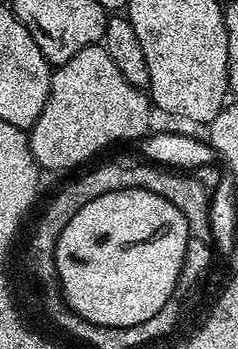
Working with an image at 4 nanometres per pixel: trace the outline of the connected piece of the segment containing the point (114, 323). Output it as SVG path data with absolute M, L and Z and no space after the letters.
M116 189L115 192L101 194L100 198L92 198L92 202L88 202L88 206L80 206L80 210L76 210L76 214L72 214L68 226L64 226L64 230L60 230L60 238L54 247L54 265L58 271L62 298L65 300L67 308L72 309L80 318L93 324L99 324L102 328L131 328L137 324L148 322L148 318L155 316L168 302L178 280L182 278L182 263L190 241L191 235L185 214L168 198L161 197L160 194L150 193L144 189Z

